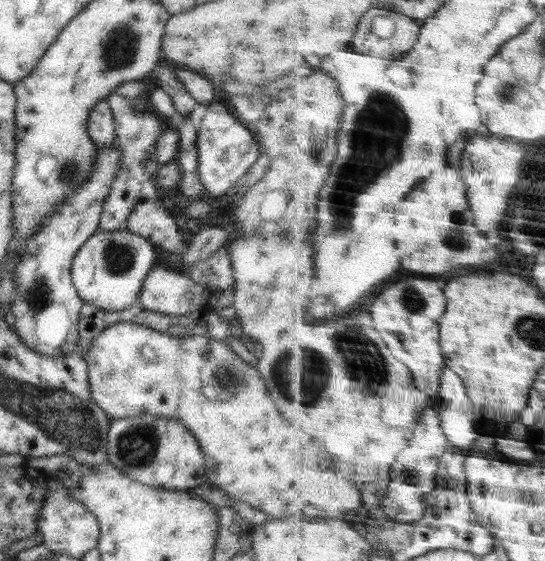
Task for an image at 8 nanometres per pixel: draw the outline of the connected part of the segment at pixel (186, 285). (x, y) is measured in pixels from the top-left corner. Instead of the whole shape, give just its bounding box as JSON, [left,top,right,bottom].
[138,267,205,316]

